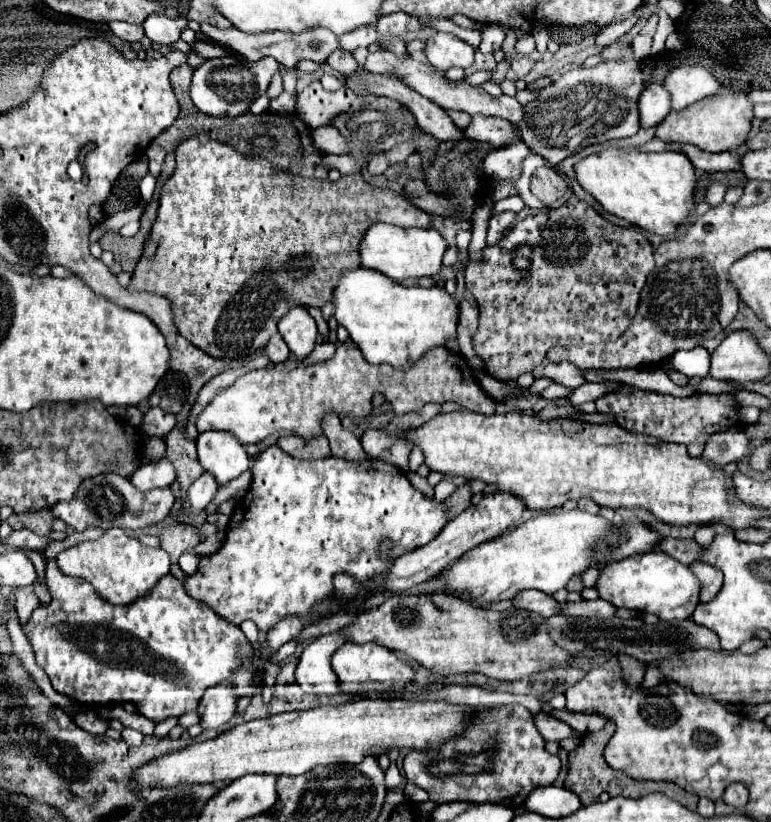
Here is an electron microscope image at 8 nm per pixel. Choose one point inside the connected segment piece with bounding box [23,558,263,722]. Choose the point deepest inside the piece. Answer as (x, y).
(159, 653)

